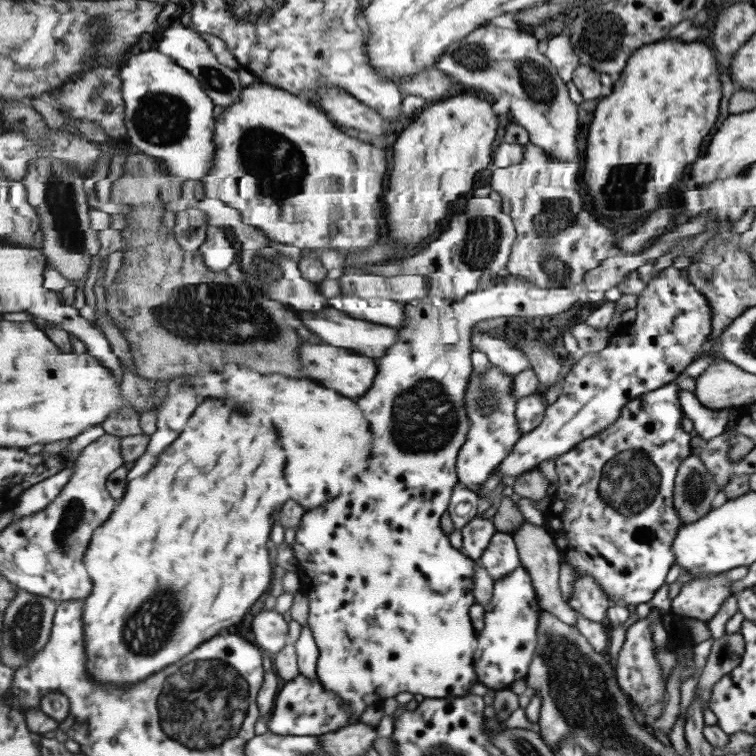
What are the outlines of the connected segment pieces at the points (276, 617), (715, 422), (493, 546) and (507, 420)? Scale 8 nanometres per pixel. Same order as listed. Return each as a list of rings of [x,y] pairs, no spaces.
[[[275,610],[257,613],[251,622],[252,641],[270,654],[281,652],[289,643],[289,622],[285,616]]]
[[[679,390],[677,400],[681,404],[681,410],[687,414],[687,418],[692,422],[692,429],[698,437],[707,441],[717,434],[725,431],[727,418],[729,418],[729,407],[719,410],[711,410],[701,406],[699,400],[693,396],[693,393],[685,390]]]
[[[496,531],[480,564],[489,572],[495,582],[504,580],[522,566],[522,558],[518,551],[518,543],[514,535]]]
[[[489,363],[487,370],[481,375],[474,370],[467,384],[465,404],[471,426],[467,432],[467,442],[461,446],[462,450],[459,453],[458,478],[473,492],[481,492],[486,482],[494,476],[501,462],[509,456],[510,452],[514,452],[515,446],[524,435],[516,415],[518,400],[513,395],[515,378],[516,376],[505,374],[497,366]]]

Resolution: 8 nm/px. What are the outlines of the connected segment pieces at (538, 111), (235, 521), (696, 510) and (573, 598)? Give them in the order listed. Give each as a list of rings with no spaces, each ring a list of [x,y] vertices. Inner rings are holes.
[[[483,26],[475,30],[475,34],[469,34],[465,40],[457,42],[443,54],[443,60],[439,60],[439,66],[455,80],[461,80],[467,86],[473,86],[477,90],[487,92],[497,100],[505,95],[510,102],[509,112],[514,123],[523,126],[530,135],[531,143],[540,146],[551,156],[563,161],[577,163],[577,130],[579,130],[579,106],[570,97],[568,84],[564,82],[557,67],[547,58],[545,53],[539,52],[539,40],[531,34],[525,34],[521,30],[511,28],[499,28],[499,26]]]
[[[219,398],[217,400],[207,400],[207,402],[203,402],[199,408],[197,408],[197,412],[191,416],[191,420],[189,420],[189,424],[187,424],[187,428],[183,430],[183,434],[159,456],[159,464],[157,464],[157,468],[153,468],[149,474],[145,474],[145,476],[141,476],[141,478],[135,478],[135,480],[129,481],[127,485],[127,492],[123,497],[123,500],[115,507],[115,512],[111,514],[109,520],[105,521],[101,527],[96,529],[94,538],[90,542],[90,548],[87,549],[86,552],[86,570],[90,574],[90,578],[94,582],[94,590],[89,598],[83,600],[84,608],[83,608],[83,622],[84,625],[84,642],[86,645],[87,656],[89,656],[89,661],[87,661],[87,672],[99,682],[99,684],[109,684],[109,686],[133,686],[133,684],[139,684],[139,682],[143,682],[143,680],[147,680],[149,676],[153,676],[153,674],[157,674],[159,670],[163,670],[163,668],[167,668],[167,666],[171,666],[171,664],[175,664],[175,662],[179,662],[179,660],[183,660],[183,656],[185,654],[191,654],[197,646],[201,646],[203,644],[203,640],[211,640],[213,636],[217,636],[217,634],[221,634],[227,626],[233,626],[233,624],[239,624],[245,616],[250,616],[249,612],[252,613],[251,608],[257,604],[257,600],[267,592],[267,588],[271,586],[271,582],[273,582],[273,564],[271,564],[271,552],[269,552],[269,546],[267,546],[267,542],[269,542],[269,538],[271,538],[271,530],[273,530],[273,522],[279,518],[279,514],[281,514],[281,508],[283,508],[283,504],[286,504],[289,500],[295,500],[295,502],[299,502],[297,498],[291,498],[293,494],[291,494],[291,484],[295,484],[297,480],[299,480],[299,464],[301,462],[295,462],[295,466],[297,466],[297,470],[291,470],[293,466],[289,466],[287,462],[291,462],[289,460],[289,456],[287,456],[287,450],[283,450],[281,448],[281,444],[279,444],[279,436],[277,436],[277,430],[275,428],[271,428],[271,426],[265,426],[265,424],[261,424],[257,418],[253,418],[253,416],[245,416],[245,414],[241,414],[241,412],[237,412],[235,410],[235,406],[227,406],[227,404],[223,404]]]
[[[699,456],[679,462],[673,478],[673,507],[684,525],[695,522],[711,509],[717,486]]]
[[[589,576],[575,578],[567,604],[584,618],[608,626],[608,610],[611,608],[606,593]]]

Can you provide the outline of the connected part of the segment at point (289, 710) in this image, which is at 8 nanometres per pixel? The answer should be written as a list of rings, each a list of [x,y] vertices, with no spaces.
[[[300,673],[295,680],[282,683],[275,709],[266,720],[268,730],[275,734],[306,737],[322,736],[351,726],[356,723],[351,715],[351,706],[337,693],[327,691],[318,678],[311,679]]]

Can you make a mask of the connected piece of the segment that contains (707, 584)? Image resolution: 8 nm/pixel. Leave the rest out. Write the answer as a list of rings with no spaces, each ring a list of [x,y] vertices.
[[[724,574],[684,583],[671,600],[670,613],[677,618],[694,618],[707,623],[723,602],[733,595],[729,584],[729,578],[725,578]]]

